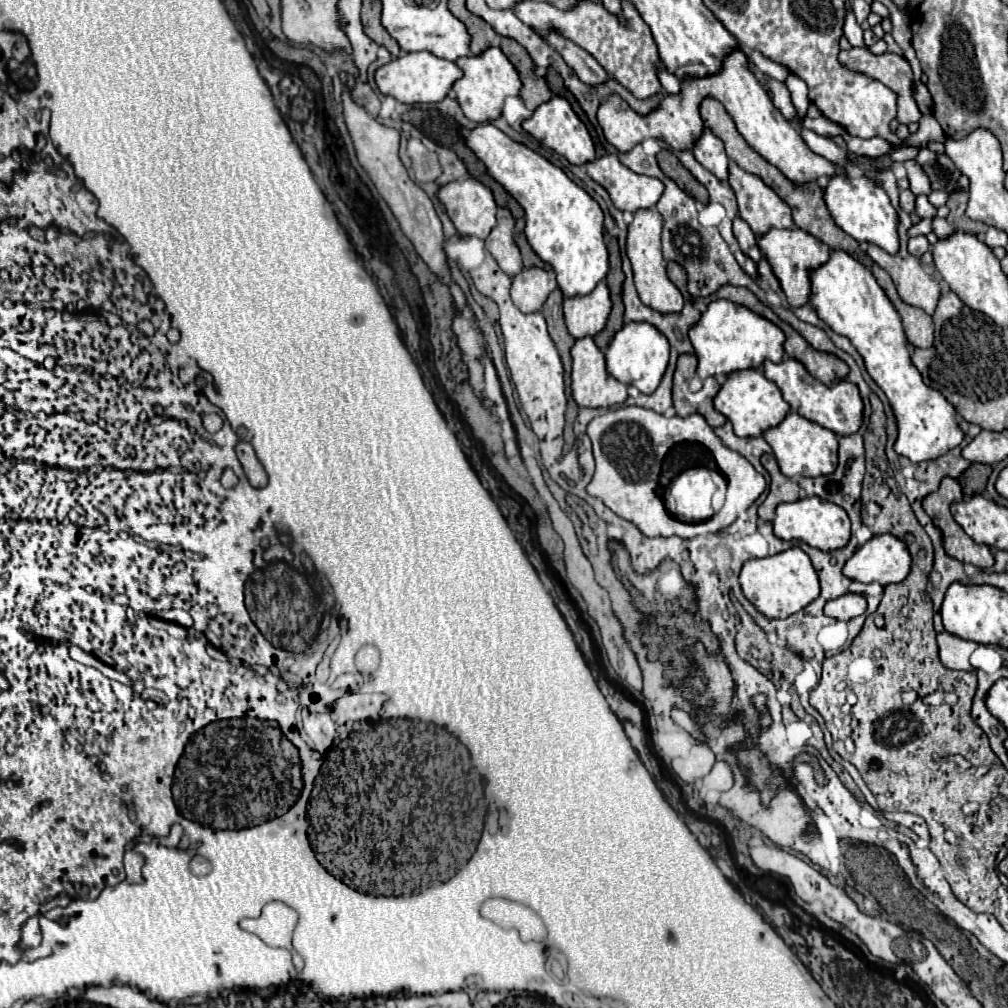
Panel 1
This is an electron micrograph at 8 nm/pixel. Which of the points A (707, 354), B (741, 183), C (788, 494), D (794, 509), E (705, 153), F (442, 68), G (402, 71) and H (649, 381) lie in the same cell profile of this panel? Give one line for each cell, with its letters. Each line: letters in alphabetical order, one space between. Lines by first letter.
A
B
C
D
E
F G
H

